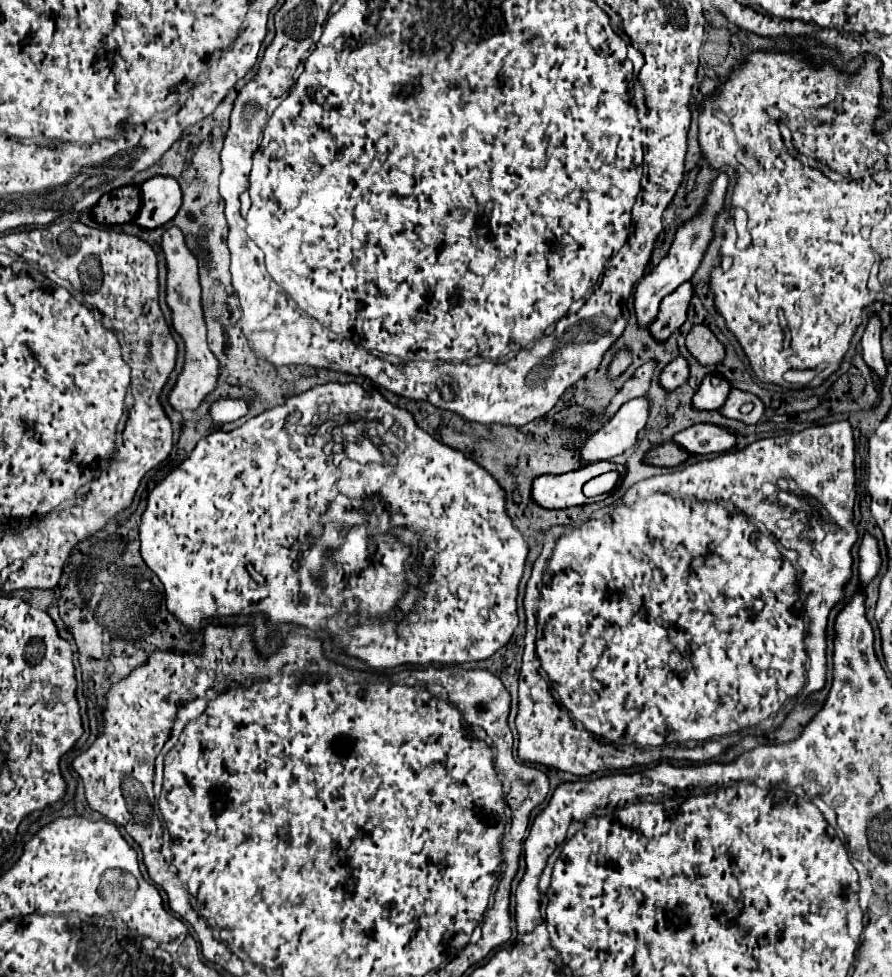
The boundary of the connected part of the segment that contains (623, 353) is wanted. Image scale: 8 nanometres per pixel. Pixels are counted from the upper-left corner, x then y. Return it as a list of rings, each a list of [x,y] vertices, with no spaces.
[[[621,349],[621,351],[615,355],[613,363],[611,363],[611,371],[609,371],[609,375],[611,375],[611,377],[621,375],[629,365],[631,365],[631,353],[629,353],[629,349]]]

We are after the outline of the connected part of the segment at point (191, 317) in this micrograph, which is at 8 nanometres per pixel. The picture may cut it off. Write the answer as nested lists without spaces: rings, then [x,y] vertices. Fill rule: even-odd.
[[[169,227],[163,233],[161,249],[167,259],[167,303],[173,309],[173,327],[175,331],[185,339],[185,367],[179,375],[171,395],[169,403],[177,411],[193,411],[201,405],[201,401],[217,389],[219,377],[221,377],[221,365],[207,343],[207,325],[203,317],[203,305],[201,305],[201,283],[199,283],[199,265],[197,257],[189,251],[185,237],[179,227]]]

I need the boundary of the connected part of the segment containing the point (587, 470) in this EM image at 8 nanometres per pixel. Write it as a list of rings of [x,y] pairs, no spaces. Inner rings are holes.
[[[597,461],[597,463],[589,463],[583,469],[569,471],[563,475],[541,475],[539,479],[535,479],[535,487],[531,495],[541,507],[547,507],[547,509],[565,509],[565,507],[603,501],[603,497],[585,497],[583,485],[589,479],[617,467],[623,467],[623,465],[615,465],[611,461]]]

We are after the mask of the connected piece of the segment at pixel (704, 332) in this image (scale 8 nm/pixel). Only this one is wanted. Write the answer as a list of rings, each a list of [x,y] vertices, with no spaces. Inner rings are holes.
[[[695,325],[687,335],[687,349],[701,365],[713,365],[723,361],[725,347],[707,325]]]

